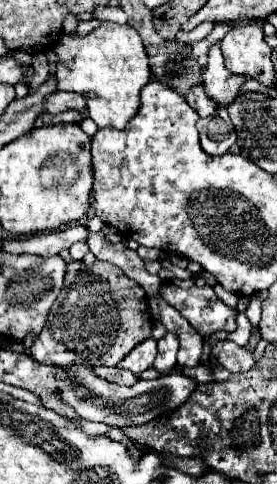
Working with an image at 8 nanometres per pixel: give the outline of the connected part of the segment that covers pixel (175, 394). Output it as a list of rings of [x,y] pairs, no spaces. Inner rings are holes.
[[[75,365],[67,369],[67,375],[75,375],[79,383],[63,383],[63,399],[75,407],[75,413],[83,421],[101,421],[111,427],[139,427],[143,423],[149,423],[163,415],[165,411],[173,411],[179,405],[187,401],[187,397],[193,393],[197,383],[185,375],[161,375],[153,381],[137,381],[131,387],[121,387],[107,383],[105,379],[99,379],[93,375],[93,369],[87,365]]]

